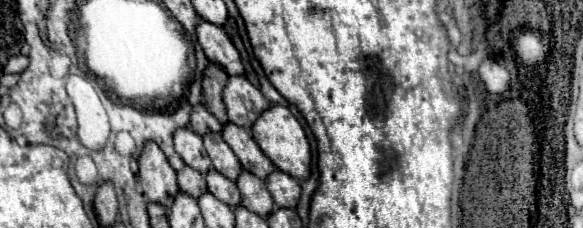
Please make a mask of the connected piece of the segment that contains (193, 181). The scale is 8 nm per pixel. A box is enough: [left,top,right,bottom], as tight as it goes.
[176,164,208,198]

